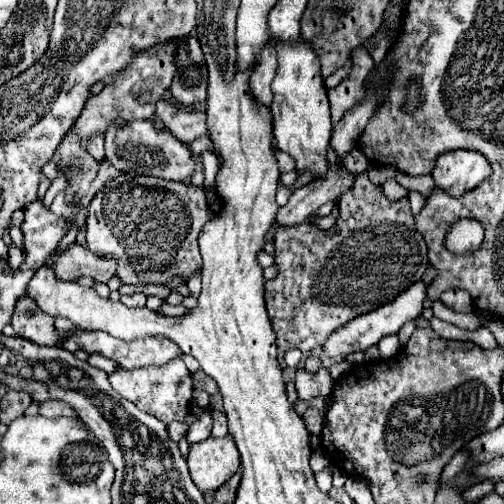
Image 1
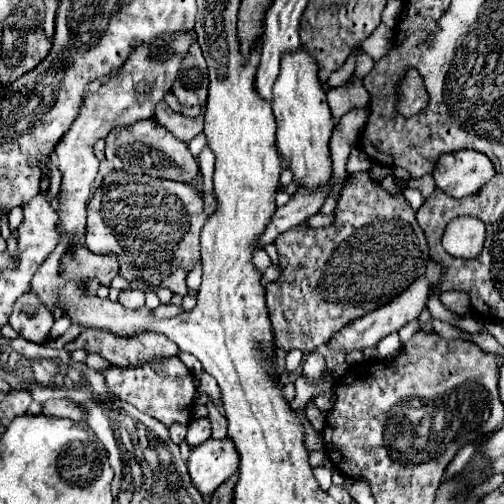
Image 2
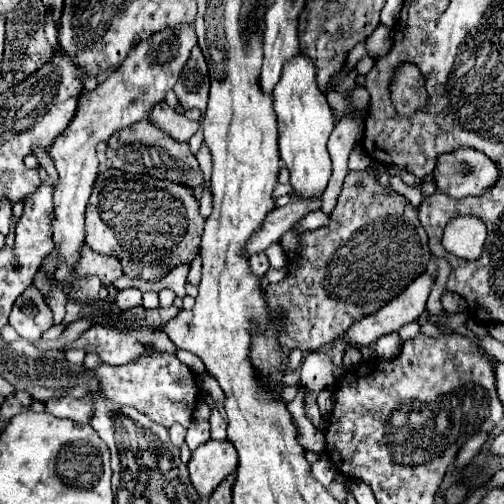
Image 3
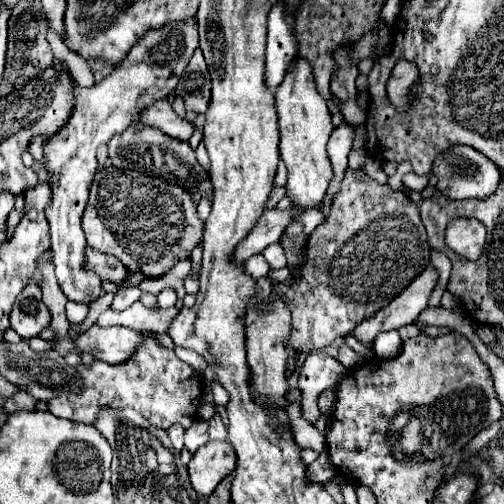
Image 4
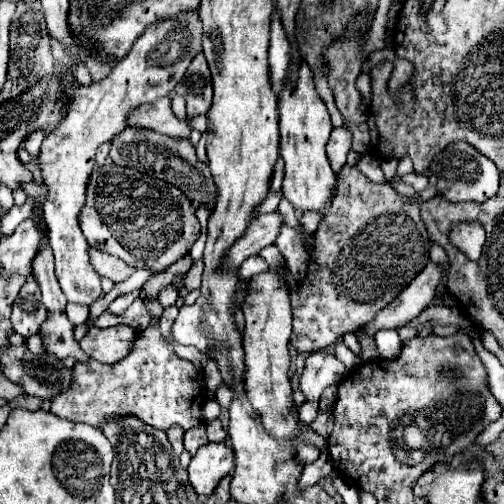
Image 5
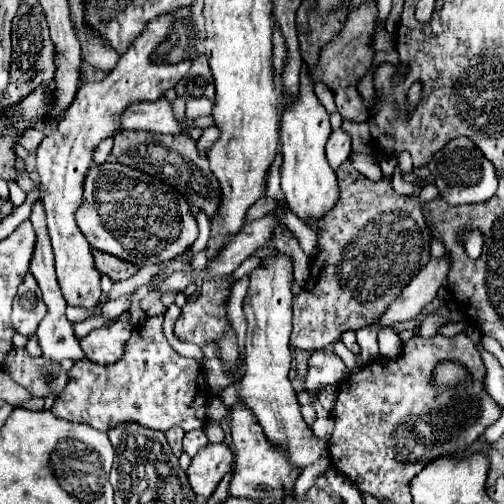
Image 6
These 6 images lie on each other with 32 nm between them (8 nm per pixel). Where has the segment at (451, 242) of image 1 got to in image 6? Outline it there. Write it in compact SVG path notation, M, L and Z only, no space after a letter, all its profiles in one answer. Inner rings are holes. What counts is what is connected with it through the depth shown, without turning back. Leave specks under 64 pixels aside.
M477 229L469 230L462 235L464 252L468 254L470 260L476 260L483 250L484 238Z

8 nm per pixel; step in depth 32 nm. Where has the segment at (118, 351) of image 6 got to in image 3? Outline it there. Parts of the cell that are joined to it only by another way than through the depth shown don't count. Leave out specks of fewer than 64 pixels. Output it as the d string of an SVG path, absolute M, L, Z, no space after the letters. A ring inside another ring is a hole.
M88 328L76 342L76 348L98 350L102 360L112 366L130 364L138 360L144 352L168 352L174 354L176 346L164 332L138 330L138 332L116 332L114 328Z

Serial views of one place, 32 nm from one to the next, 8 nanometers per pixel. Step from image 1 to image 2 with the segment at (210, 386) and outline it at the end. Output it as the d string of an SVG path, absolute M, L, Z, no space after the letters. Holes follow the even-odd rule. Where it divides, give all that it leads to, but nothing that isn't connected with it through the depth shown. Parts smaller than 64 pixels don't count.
M198 372L194 374L194 380L196 380L196 388L206 392L210 398L220 398L220 388L216 384L216 380L212 380L206 372Z

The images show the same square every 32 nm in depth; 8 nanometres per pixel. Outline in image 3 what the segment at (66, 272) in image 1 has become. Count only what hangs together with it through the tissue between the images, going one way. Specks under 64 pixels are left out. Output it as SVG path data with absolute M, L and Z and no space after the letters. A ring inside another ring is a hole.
M88 246L80 248L80 260L74 266L76 268L72 270L76 272L76 276L98 276L102 284L112 284L112 280L122 276L120 262L116 260L116 256L96 254Z

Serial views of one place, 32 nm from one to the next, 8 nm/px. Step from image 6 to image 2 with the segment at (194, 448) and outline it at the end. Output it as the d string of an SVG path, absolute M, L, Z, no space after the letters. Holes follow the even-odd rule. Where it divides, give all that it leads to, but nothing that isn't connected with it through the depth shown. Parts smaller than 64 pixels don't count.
M196 418L190 426L188 426L188 436L186 436L186 442L188 446L196 446L204 440L210 438L210 420L208 418Z

